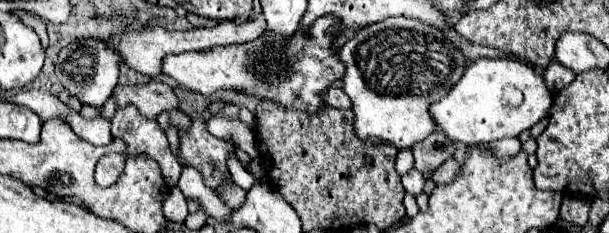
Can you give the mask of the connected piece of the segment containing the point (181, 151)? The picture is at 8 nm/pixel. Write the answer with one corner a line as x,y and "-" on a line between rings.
194,117
190,121
192,125
188,131
178,131
178,155
186,167
194,167
202,173
206,187
218,193
224,183
232,181
226,161
236,153
236,145
228,139
210,135
202,119

